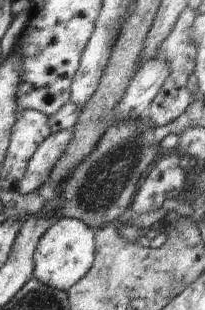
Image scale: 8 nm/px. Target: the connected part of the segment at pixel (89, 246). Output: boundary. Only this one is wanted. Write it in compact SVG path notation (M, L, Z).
M61 218L51 224L40 237L34 251L33 277L46 286L67 292L87 275L93 265L96 250L94 232L82 221L73 218Z

